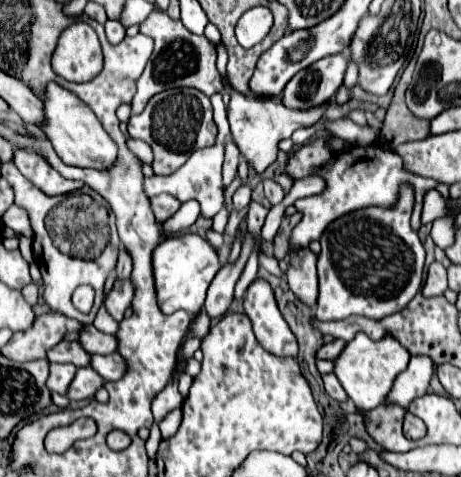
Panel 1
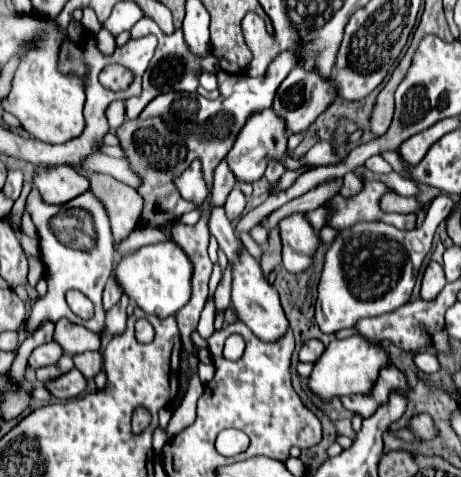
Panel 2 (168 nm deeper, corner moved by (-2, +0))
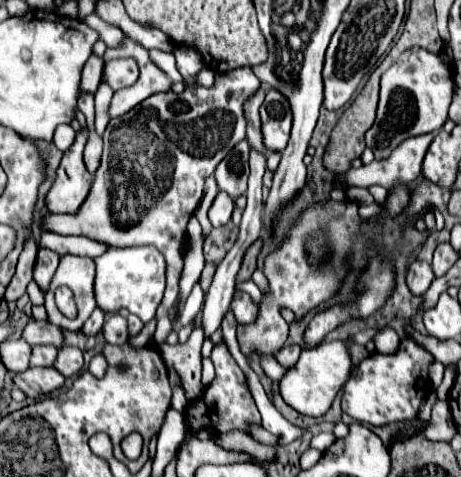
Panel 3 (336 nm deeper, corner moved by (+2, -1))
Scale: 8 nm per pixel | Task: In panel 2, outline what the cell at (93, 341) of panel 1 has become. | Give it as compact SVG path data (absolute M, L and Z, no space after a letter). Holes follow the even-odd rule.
M68 319L56 321L54 341L62 345L62 349L70 355L84 351L100 351L100 333L94 333L82 325L74 325Z

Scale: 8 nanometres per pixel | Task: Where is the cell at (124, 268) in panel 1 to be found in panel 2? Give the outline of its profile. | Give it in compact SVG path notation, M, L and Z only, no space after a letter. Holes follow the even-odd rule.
M112 275L104 287L104 309L108 311L112 305L116 305L116 301L122 297L122 289L120 283L116 281L116 277Z

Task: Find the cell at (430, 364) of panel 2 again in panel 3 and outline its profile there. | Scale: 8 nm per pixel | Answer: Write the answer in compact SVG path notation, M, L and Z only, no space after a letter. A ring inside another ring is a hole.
M386 326L386 328L380 328L372 340L374 340L374 346L378 352L390 354L390 352L396 352L396 344L400 342L400 336L392 328Z

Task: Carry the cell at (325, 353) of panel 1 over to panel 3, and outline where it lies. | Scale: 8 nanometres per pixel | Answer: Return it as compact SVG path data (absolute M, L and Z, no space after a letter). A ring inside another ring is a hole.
M284 346L282 350L278 350L278 352L274 354L274 358L276 358L276 362L282 364L284 368L290 368L292 364L296 364L296 358L300 356L300 352L302 352L300 346Z

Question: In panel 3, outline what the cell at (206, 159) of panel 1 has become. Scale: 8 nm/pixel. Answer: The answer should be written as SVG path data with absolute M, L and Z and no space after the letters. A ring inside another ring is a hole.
M240 292L234 296L232 300L232 312L238 320L238 324L250 324L256 320L256 314L258 314L258 306L252 302L252 298L246 294L246 292Z

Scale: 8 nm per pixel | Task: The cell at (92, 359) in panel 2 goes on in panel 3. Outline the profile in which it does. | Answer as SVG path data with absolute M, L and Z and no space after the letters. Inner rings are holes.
M62 346L58 350L58 356L52 364L52 368L56 368L64 378L68 376L76 376L84 366L84 358L82 358L82 350L72 348L72 346Z

